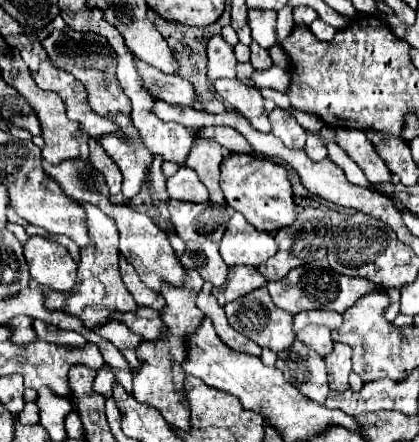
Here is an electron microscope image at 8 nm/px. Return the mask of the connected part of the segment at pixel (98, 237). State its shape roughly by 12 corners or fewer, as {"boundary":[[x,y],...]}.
{"boundary":[[96,206],[94,248],[82,248],[70,292],[44,290],[48,308],[90,330],[136,312],[118,270],[118,230]]}

